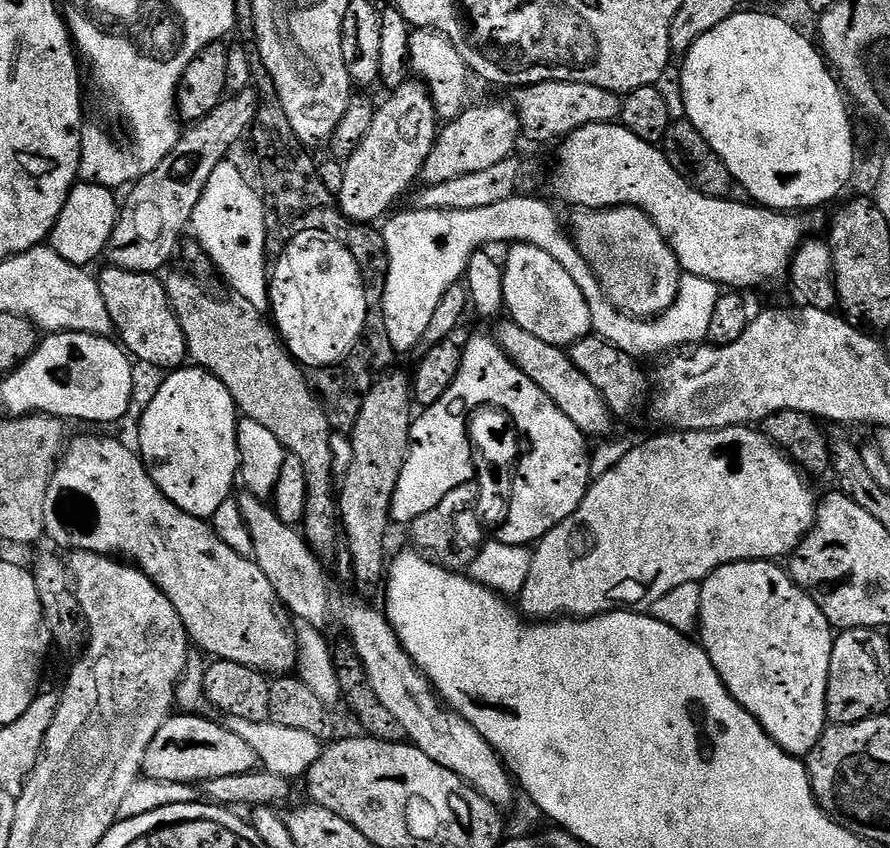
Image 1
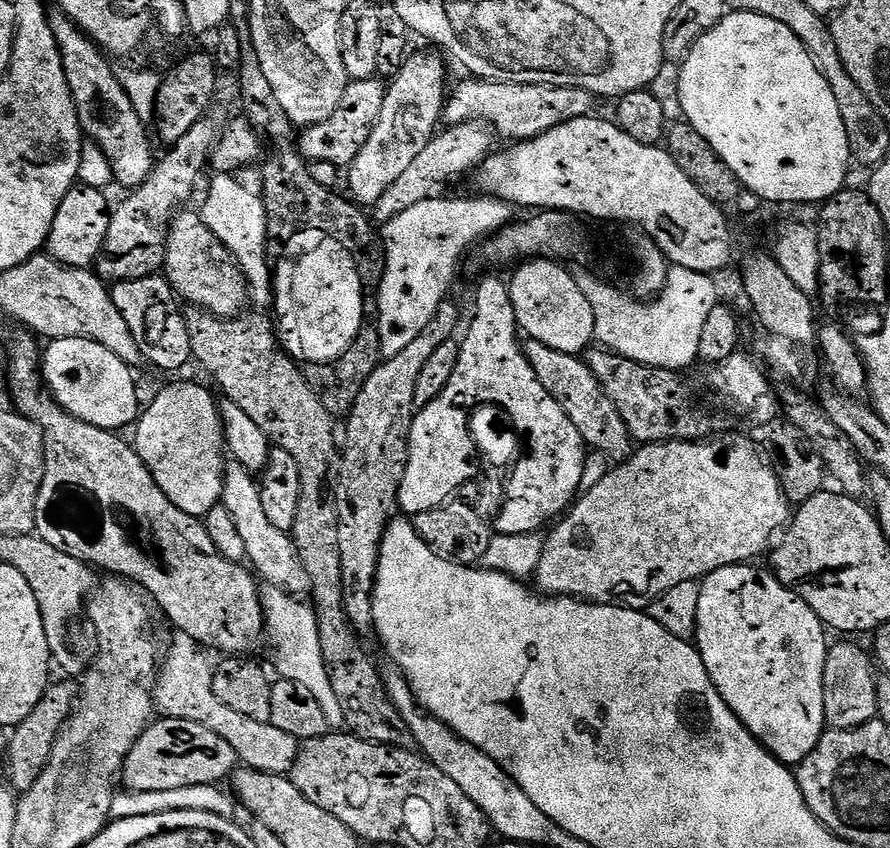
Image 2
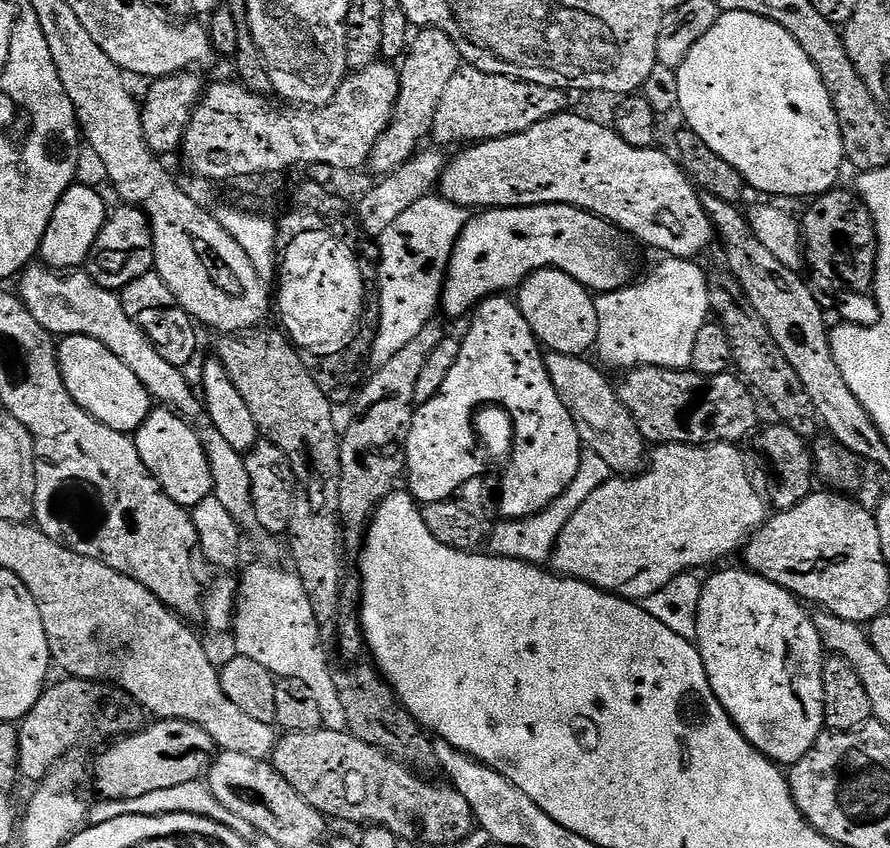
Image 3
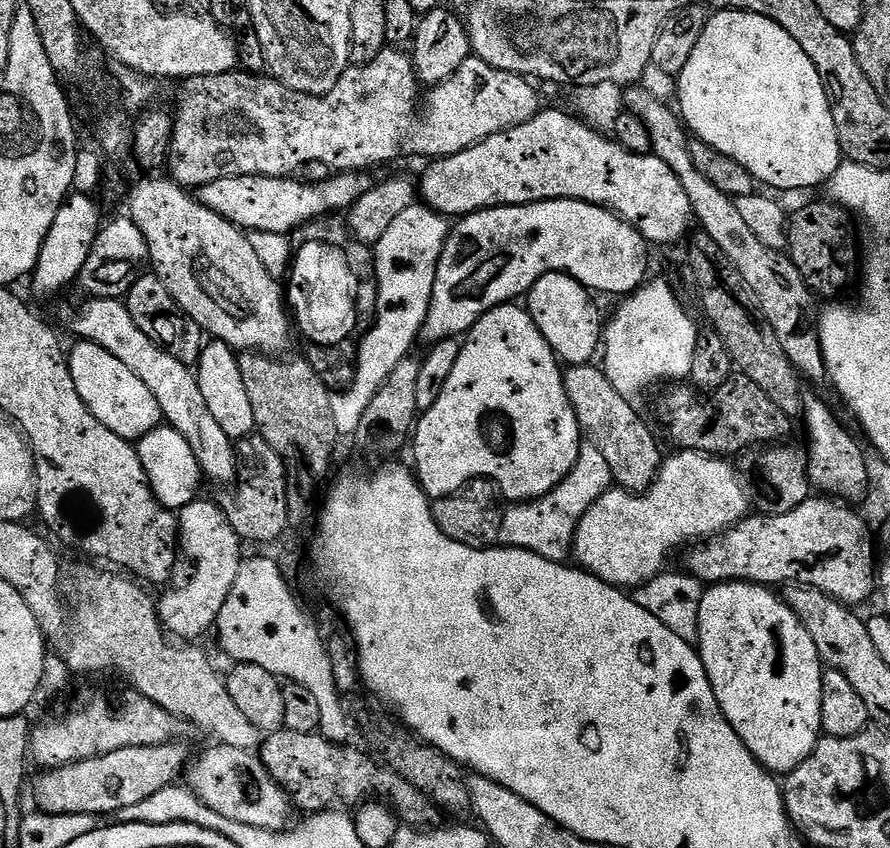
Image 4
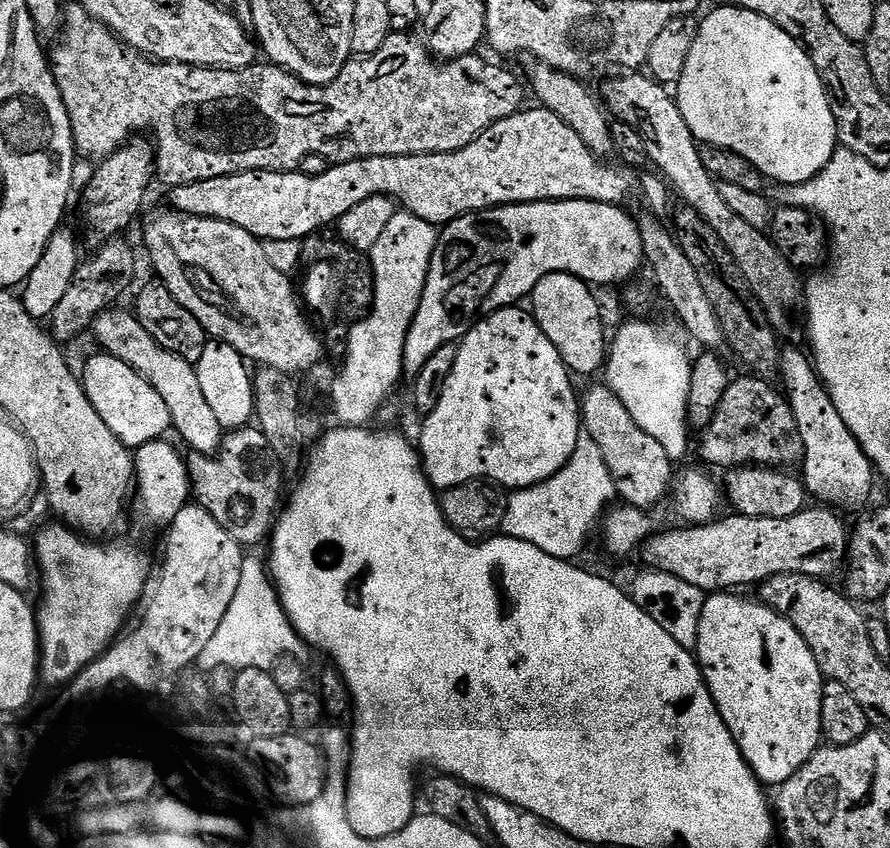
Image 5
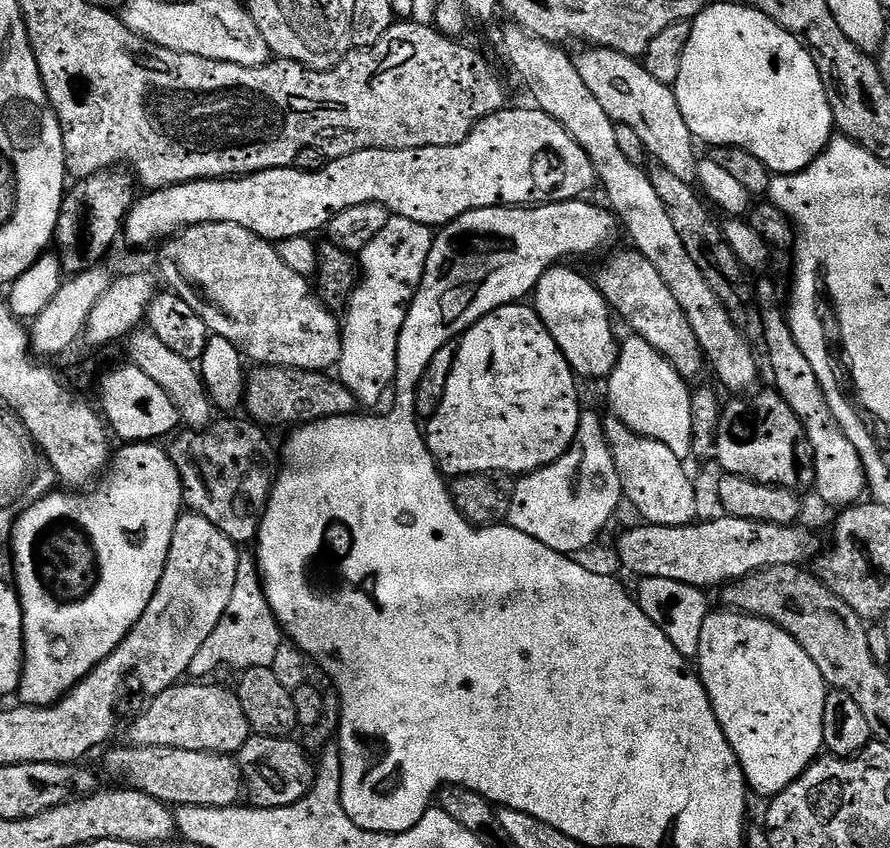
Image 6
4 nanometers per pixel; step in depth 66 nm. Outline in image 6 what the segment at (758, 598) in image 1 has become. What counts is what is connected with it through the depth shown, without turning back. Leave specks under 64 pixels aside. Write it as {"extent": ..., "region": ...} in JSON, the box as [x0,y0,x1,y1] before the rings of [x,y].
{"extent":[698,610,830,798],"region":[[[735,610],[723,611],[709,611],[706,622],[702,626],[702,642],[700,643],[700,654],[698,657],[698,663],[700,663],[700,668],[698,664],[698,675],[704,684],[704,689],[710,698],[710,702],[714,706],[714,714],[718,718],[718,722],[726,734],[726,738],[730,742],[730,746],[742,766],[744,778],[749,789],[755,795],[757,792],[760,796],[773,798],[779,795],[782,790],[789,788],[814,763],[817,757],[821,755],[822,749],[824,748],[824,707],[826,706],[826,698],[830,689],[827,682],[822,678],[822,670],[818,670],[818,666],[814,666],[814,658],[810,658],[810,654],[806,654],[806,650],[802,650],[802,646],[798,646],[798,642],[794,642],[794,638],[790,634],[786,634],[786,630],[782,630],[774,622],[764,620],[760,616],[745,616],[744,613]]]}

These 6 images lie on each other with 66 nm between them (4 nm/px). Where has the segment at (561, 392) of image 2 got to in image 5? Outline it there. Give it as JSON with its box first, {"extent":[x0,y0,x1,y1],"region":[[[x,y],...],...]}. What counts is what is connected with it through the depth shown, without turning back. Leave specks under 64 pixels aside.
{"extent":[582,382,674,510],"region":[[[600,382],[594,385],[585,396],[583,393],[582,428],[587,436],[594,438],[594,442],[598,442],[598,450],[602,450],[602,458],[606,458],[606,466],[616,483],[616,495],[625,505],[652,510],[659,500],[664,500],[667,496],[669,499],[670,489],[674,484],[674,475],[672,476],[674,461],[671,455],[666,450],[662,450],[662,445],[654,442],[654,438],[650,438],[650,434],[646,434],[646,430],[642,430],[638,422],[634,422],[634,418],[630,418],[630,410],[622,406],[622,402],[612,393],[607,383]]]}

